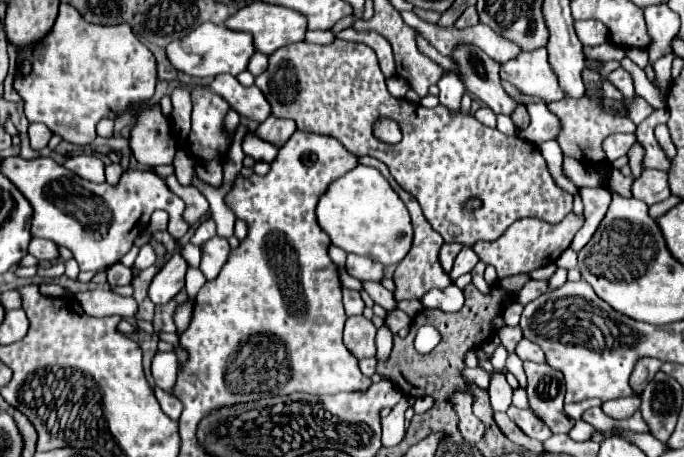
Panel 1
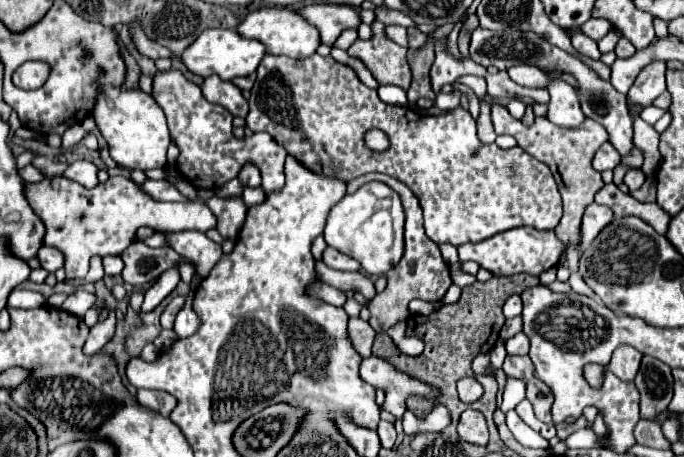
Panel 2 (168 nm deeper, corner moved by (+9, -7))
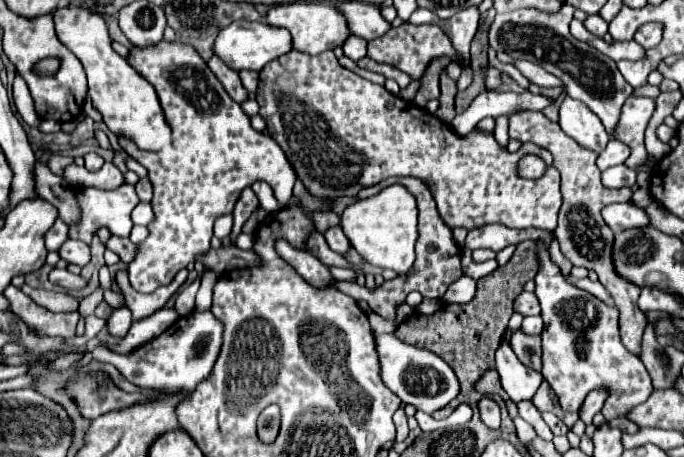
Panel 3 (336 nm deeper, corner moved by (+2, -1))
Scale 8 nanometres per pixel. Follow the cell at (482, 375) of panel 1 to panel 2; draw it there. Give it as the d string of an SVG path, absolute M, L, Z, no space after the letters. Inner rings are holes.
M497 340L497 344L495 344L493 350L491 350L491 366L493 366L493 370L495 370L495 368L501 368L505 356L507 356L505 342L503 342L503 340Z

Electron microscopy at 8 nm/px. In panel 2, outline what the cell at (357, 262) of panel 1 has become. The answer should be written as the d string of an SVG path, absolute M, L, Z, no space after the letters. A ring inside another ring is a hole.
M331 246L325 248L325 252L323 252L323 262L325 262L327 266L335 268L335 270L349 270L349 272L361 270L361 266L357 264L357 260L353 260L351 256L341 254L339 250L335 250L335 248L331 248Z

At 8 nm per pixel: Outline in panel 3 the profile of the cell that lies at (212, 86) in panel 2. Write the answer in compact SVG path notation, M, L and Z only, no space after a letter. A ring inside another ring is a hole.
M212 56L212 60L208 62L208 66L210 66L210 70L216 74L216 78L222 82L224 90L228 92L228 96L230 96L232 100L236 100L238 104L242 104L244 100L248 100L248 92L244 90L244 86L242 86L242 82L240 82L240 76L238 76L236 70L228 68L228 66L226 66L220 58L216 58L216 56Z

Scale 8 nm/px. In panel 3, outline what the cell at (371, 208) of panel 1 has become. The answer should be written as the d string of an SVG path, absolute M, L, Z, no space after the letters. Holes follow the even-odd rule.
M392 184L382 188L378 194L356 200L342 212L340 226L350 240L352 248L372 266L378 268L390 268L398 274L404 274L412 268L414 264L414 244L418 238L416 232L416 218L418 218L418 208L416 200L404 186Z

